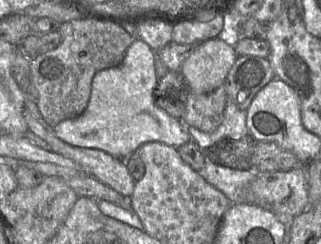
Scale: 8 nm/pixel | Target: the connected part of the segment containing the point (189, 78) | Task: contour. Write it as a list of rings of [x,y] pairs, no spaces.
[[[215,37],[196,46],[180,70],[191,92],[209,93],[225,84],[237,58],[232,45]]]

